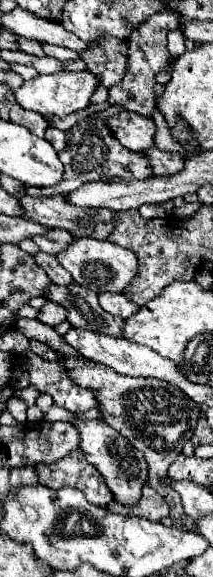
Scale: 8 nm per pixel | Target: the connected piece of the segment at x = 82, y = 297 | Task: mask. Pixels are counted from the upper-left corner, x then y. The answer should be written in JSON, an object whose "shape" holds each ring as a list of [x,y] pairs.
{"shape":[[[50,285],[50,293],[46,293],[48,301],[56,301],[68,309],[68,321],[74,327],[98,331],[104,335],[114,335],[118,339],[124,339],[122,335],[122,317],[114,317],[106,311],[102,311],[98,303],[98,295],[82,285],[72,287],[60,287]]]}

